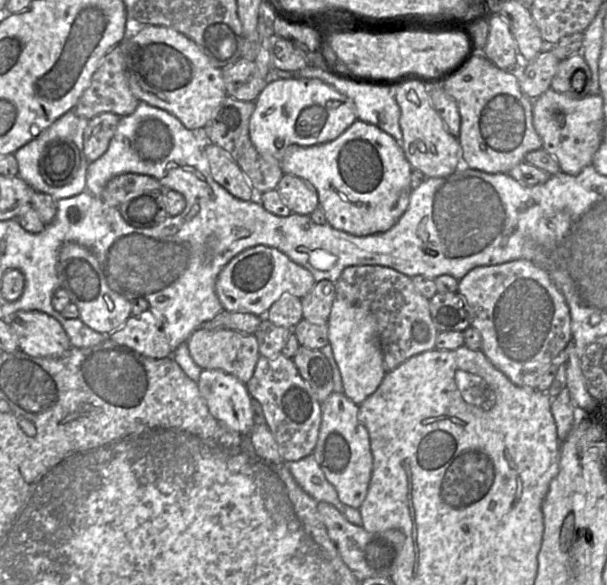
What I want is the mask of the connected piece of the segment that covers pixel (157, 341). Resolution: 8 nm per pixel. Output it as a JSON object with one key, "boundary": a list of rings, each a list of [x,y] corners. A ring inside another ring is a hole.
{"boundary":[[[150,309],[143,311],[139,315],[131,315],[120,328],[107,336],[113,342],[150,358],[160,359],[173,354],[161,319]]]}

